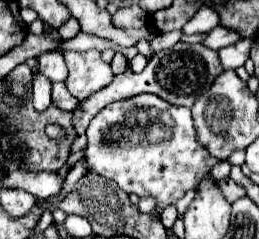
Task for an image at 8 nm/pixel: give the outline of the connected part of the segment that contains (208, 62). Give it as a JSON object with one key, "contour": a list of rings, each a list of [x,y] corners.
{"contour":[[[178,42],[176,46],[172,46],[170,50],[162,50],[158,52],[150,62],[148,66],[136,74],[136,72],[124,72],[120,76],[114,76],[114,80],[94,92],[88,100],[80,102],[78,108],[74,110],[74,128],[76,128],[76,140],[72,144],[74,152],[80,152],[86,148],[86,128],[88,128],[88,122],[102,110],[106,108],[110,102],[116,102],[116,100],[126,100],[126,98],[132,98],[136,94],[142,94],[142,92],[150,92],[150,94],[156,94],[164,100],[168,100],[170,104],[176,104],[176,106],[192,106],[194,100],[198,96],[202,96],[202,92],[206,92],[206,88],[210,88],[210,84],[216,80],[216,76],[222,74],[222,66],[220,66],[220,60],[218,60],[218,54],[210,48],[206,48],[204,44],[186,44],[186,42]]]}

